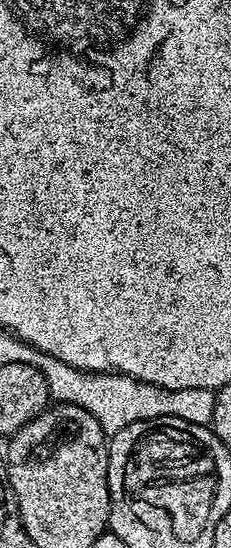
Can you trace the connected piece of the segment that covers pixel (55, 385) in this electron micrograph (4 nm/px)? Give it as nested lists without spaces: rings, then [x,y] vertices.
[[[36,352],[34,356],[30,358],[30,363],[45,375],[52,398],[64,405],[76,405],[89,411],[89,415],[101,423],[108,435],[129,427],[129,423],[152,421],[158,417],[176,417],[206,426],[210,426],[213,419],[214,389],[166,389],[138,381],[124,373],[88,373],[74,369],[69,367],[69,363],[61,363],[61,359],[53,359],[48,353]]]

